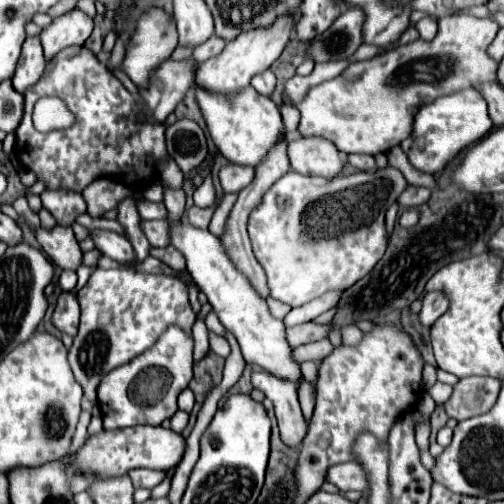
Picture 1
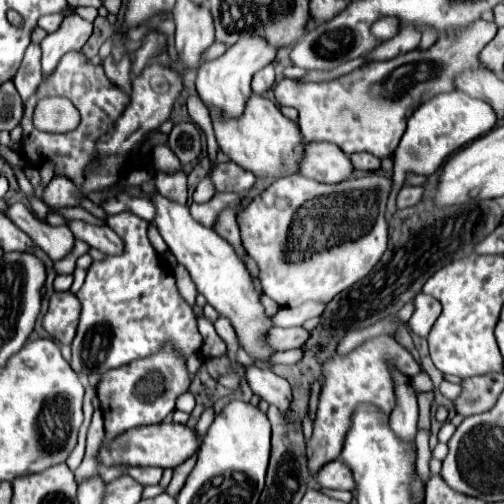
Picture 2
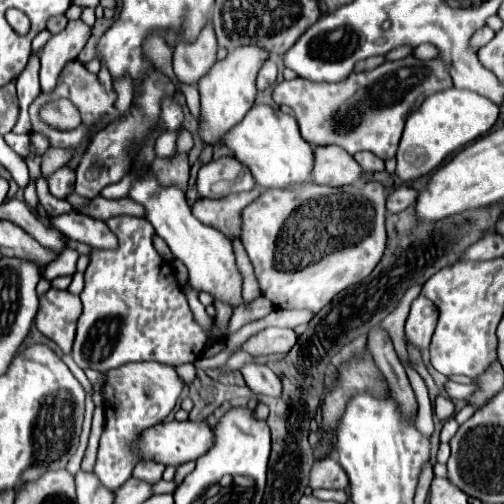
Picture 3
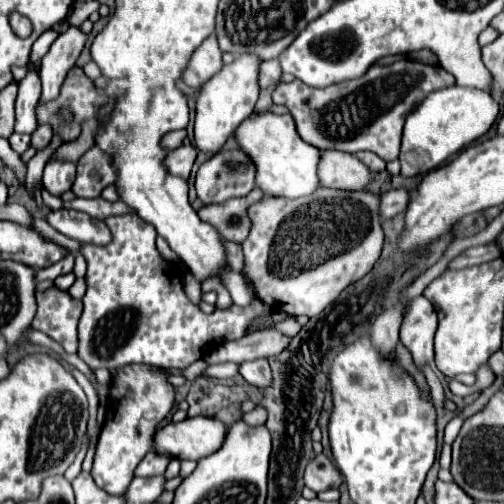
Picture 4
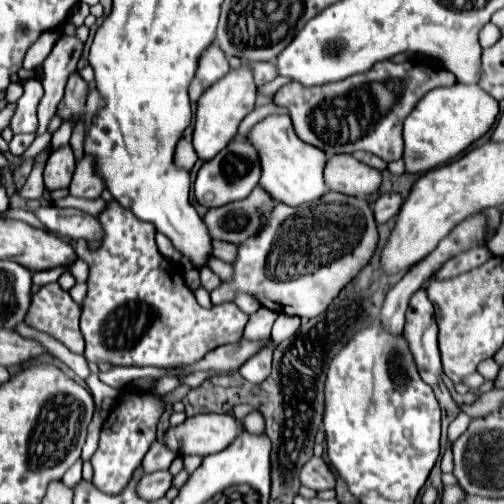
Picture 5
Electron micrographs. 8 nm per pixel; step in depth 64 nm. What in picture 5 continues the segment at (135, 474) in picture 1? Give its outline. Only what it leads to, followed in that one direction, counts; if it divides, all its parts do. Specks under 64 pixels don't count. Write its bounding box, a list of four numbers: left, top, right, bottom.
[142,440,176,474]

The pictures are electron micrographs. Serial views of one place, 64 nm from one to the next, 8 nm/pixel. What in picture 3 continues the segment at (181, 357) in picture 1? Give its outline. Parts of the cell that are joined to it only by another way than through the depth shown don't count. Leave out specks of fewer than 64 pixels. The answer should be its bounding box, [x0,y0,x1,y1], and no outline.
[94,362,184,490]

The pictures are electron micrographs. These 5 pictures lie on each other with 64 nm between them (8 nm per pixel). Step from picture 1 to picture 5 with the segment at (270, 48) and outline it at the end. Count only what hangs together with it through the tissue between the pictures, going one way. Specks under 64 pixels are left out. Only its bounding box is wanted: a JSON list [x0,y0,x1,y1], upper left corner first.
[194,64,256,160]

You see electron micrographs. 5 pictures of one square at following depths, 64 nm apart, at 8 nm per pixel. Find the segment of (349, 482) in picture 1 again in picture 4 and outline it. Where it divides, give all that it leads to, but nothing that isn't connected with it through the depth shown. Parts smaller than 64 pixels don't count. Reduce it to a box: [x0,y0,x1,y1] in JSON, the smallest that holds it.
[304,454,344,492]

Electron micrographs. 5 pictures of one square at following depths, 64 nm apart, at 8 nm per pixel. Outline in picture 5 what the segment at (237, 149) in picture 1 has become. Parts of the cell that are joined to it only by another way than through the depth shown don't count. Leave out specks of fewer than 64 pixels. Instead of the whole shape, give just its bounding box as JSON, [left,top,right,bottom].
[246,116,328,204]

